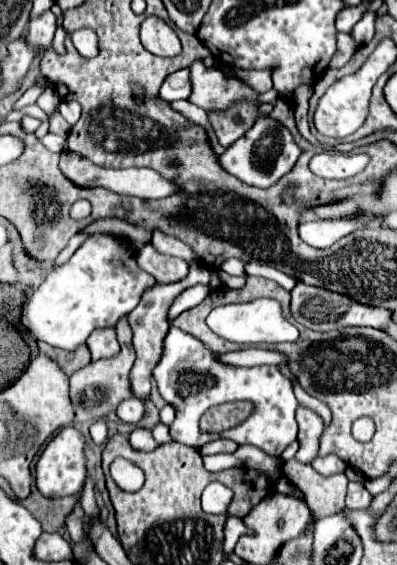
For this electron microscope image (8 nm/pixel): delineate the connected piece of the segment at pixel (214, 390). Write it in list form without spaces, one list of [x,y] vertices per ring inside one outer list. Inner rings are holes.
[[[170,326],[164,338],[164,350],[158,366],[154,368],[154,378],[160,390],[160,396],[174,406],[176,420],[170,426],[172,440],[200,448],[208,442],[218,438],[228,438],[238,444],[252,444],[264,450],[270,456],[280,456],[298,434],[296,424],[296,408],[298,400],[292,390],[292,382],[280,374],[276,366],[254,366],[254,368],[238,368],[220,364],[214,354],[194,336]],[[236,400],[250,400],[254,402],[256,410],[250,418],[246,418],[238,428],[224,430],[220,434],[204,434],[198,428],[200,416],[222,402],[236,402]]]

